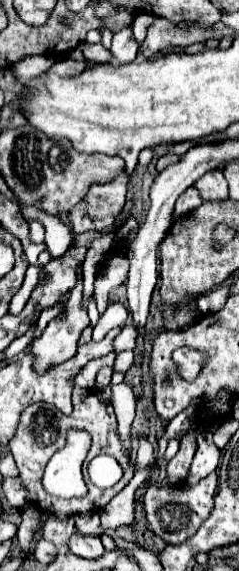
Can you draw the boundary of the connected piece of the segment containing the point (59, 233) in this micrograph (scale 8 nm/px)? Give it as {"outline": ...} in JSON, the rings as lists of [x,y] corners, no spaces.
{"outline":[[[22,207],[22,213],[24,213],[26,221],[30,221],[30,219],[40,219],[42,221],[42,225],[46,229],[46,239],[44,241],[46,241],[52,257],[62,257],[68,251],[68,247],[72,245],[72,233],[70,233],[70,227],[64,221],[60,221],[58,217],[50,217],[42,211],[36,211],[32,207],[26,207],[26,209]]]}

